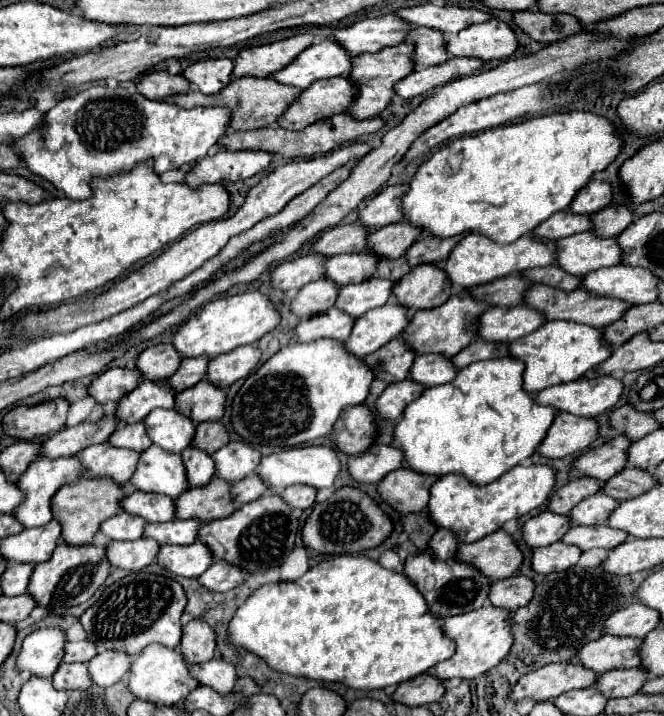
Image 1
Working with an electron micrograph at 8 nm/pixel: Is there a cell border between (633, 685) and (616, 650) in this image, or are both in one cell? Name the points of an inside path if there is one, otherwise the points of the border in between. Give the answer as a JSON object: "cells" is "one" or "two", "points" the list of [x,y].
{"cells":"two","points":[[599,674],[606,673],[606,671],[611,671],[612,669],[627,669],[641,667]]}

